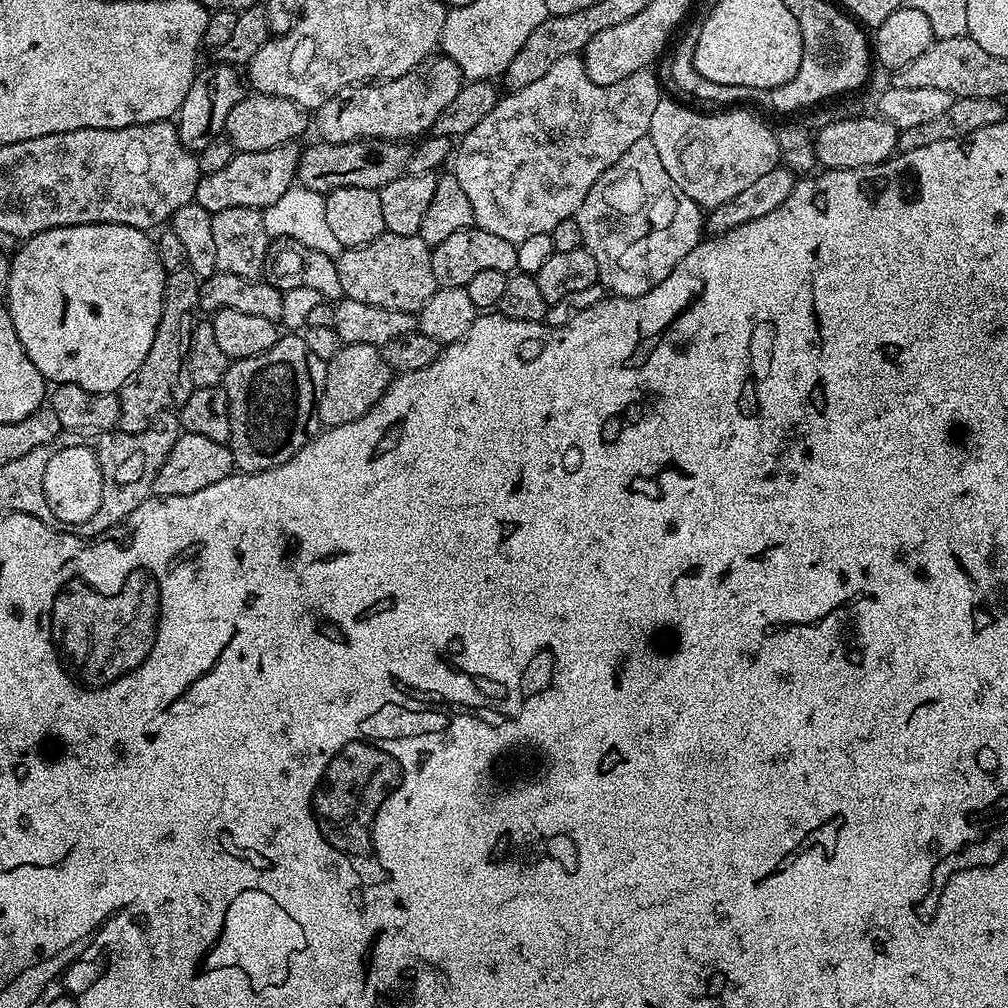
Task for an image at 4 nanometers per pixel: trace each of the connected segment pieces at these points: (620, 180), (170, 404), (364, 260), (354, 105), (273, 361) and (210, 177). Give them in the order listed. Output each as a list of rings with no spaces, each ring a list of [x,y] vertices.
[[[647,138],[634,142],[634,146],[594,182],[575,218],[582,232],[583,248],[594,254],[594,262],[598,262],[599,283],[614,296],[641,296],[658,286],[658,282],[665,280],[674,266],[700,244],[706,232],[706,216],[700,205],[682,194],[674,178],[666,174],[666,166],[662,166],[654,142]]]
[[[185,267],[177,272],[169,272],[164,284],[164,301],[162,302],[162,318],[158,318],[158,330],[154,334],[154,346],[150,346],[150,354],[146,354],[146,362],[138,366],[136,373],[121,386],[119,431],[141,432],[147,428],[157,416],[164,412],[179,409],[186,402],[192,388],[192,379],[187,370],[188,343],[192,333],[192,325],[198,319],[198,290],[200,280],[191,268]]]
[[[385,230],[378,238],[374,238],[374,242],[366,242],[366,246],[343,249],[340,255],[335,257],[335,261],[338,282],[342,282],[344,296],[354,302],[366,302],[370,306],[382,306],[386,310],[402,310],[419,314],[422,306],[426,306],[426,302],[430,302],[430,298],[438,287],[434,278],[432,248],[420,235],[407,236]]]
[[[443,54],[426,57],[406,74],[393,80],[365,82],[343,88],[314,112],[314,132],[326,144],[355,140],[399,140],[412,142],[423,137],[434,122],[450,106],[454,94],[465,83],[463,74],[454,61]]]
[[[284,334],[277,339],[270,350],[254,358],[242,358],[229,363],[224,375],[223,388],[230,402],[230,438],[232,463],[240,472],[265,472],[271,468],[280,468],[302,446],[306,446],[318,424],[316,404],[326,382],[328,365],[322,358],[317,358],[306,346],[303,335]]]
[[[295,143],[283,144],[274,150],[257,152],[237,152],[230,163],[214,174],[203,174],[196,187],[194,203],[207,212],[230,210],[230,206],[250,206],[261,210],[269,208],[286,190],[293,187],[300,161],[301,149]]]

